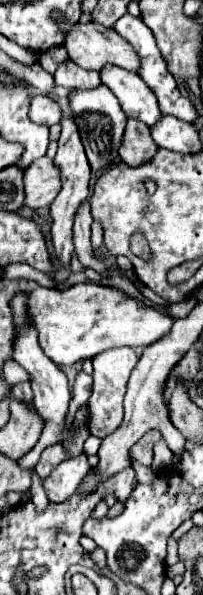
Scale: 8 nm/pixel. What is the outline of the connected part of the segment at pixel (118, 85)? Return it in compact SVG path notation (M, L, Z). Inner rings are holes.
M106 64L100 70L100 78L114 92L126 116L142 120L148 126L152 126L162 116L154 92L136 72L124 70L114 64Z

